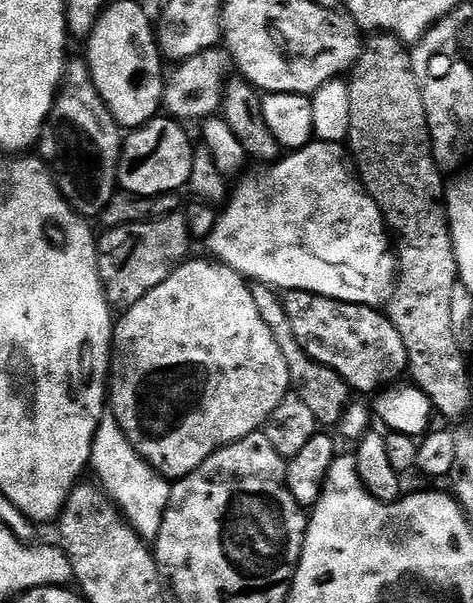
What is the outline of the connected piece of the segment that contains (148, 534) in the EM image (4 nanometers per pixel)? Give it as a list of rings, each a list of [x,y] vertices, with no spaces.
[[[103,414],[100,425],[96,429],[96,437],[90,450],[90,467],[106,495],[118,508],[123,519],[147,541],[153,541],[160,533],[160,525],[164,521],[164,513],[170,504],[171,480],[165,479],[155,467],[148,465],[136,449],[124,437],[114,416]]]

